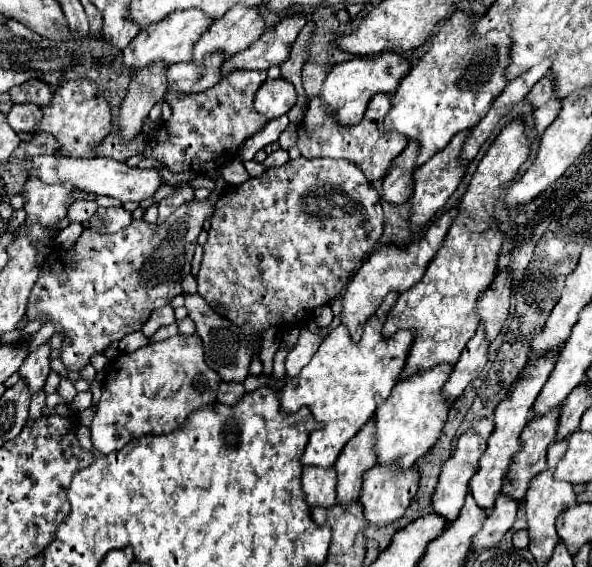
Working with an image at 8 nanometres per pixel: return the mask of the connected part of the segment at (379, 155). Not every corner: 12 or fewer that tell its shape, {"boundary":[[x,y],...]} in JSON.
{"boundary":[[388,94],[370,98],[362,122],[336,126],[312,96],[298,128],[304,158],[358,164],[370,182],[408,144],[380,134]]}

